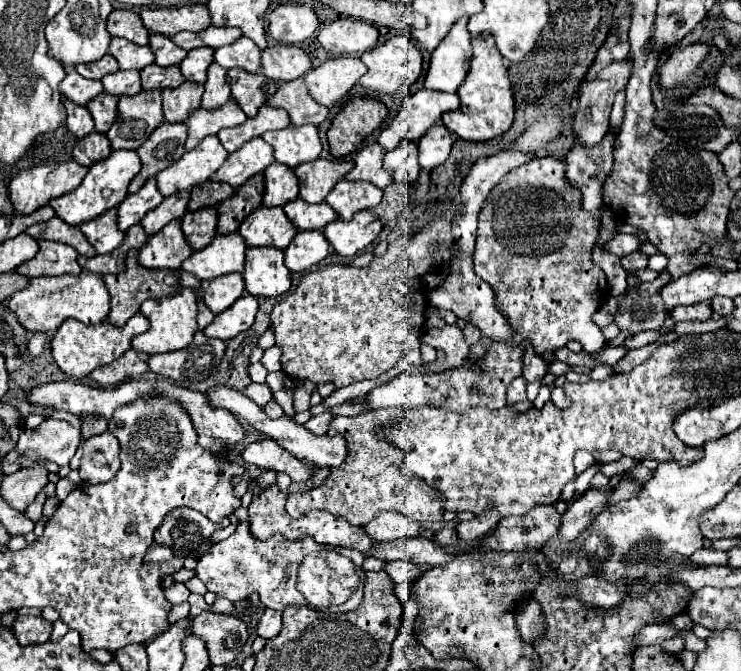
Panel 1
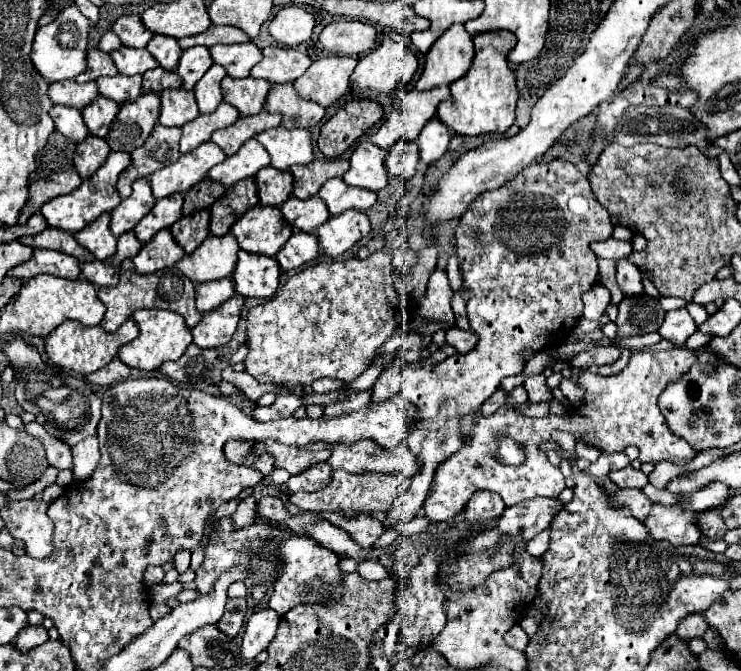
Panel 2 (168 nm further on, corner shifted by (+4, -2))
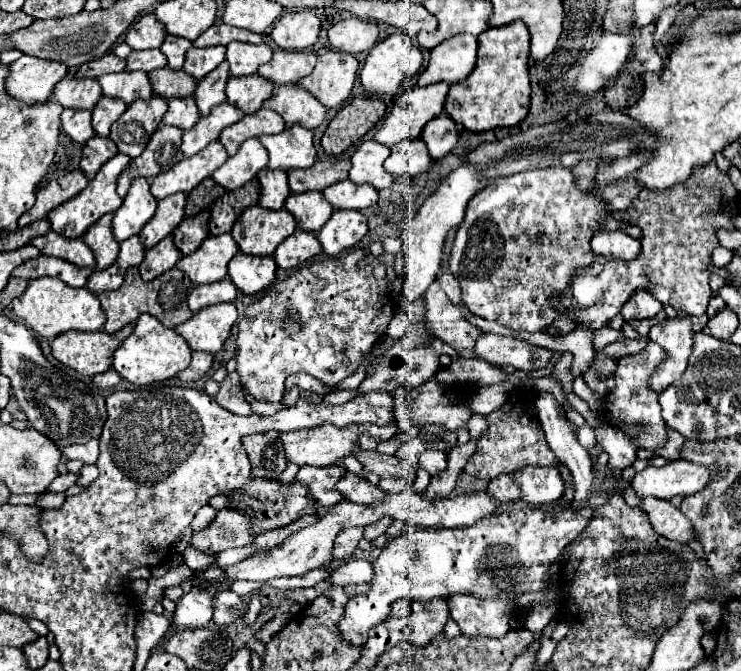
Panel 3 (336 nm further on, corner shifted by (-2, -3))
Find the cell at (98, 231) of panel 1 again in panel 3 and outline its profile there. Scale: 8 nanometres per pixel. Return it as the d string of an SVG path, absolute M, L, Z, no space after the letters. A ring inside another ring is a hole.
M105 214L83 234L83 242L93 250L97 258L97 270L111 266L119 256L119 242L113 236L111 220L113 214Z

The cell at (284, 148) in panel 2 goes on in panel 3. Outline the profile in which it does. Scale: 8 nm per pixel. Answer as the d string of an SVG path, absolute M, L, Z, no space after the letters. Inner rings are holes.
M289 126L279 134L259 136L261 144L269 152L269 168L309 168L315 164L313 132L303 126Z

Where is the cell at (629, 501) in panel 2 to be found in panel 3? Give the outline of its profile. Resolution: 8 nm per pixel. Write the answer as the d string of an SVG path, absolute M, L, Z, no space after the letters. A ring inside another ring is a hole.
M643 498L641 508L649 516L649 522L659 536L665 536L681 544L687 544L695 538L691 522L671 502L659 498Z

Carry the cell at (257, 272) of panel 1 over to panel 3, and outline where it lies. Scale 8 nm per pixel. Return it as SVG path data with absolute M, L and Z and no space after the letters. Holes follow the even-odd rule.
M237 252L229 262L229 278L245 294L259 294L275 282L277 264L271 256L249 256Z

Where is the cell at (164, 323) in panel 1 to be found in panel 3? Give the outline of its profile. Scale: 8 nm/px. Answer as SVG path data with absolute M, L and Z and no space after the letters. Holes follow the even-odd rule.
M143 314L137 318L137 326L133 334L115 350L113 368L129 382L143 386L153 382L163 382L173 378L191 362L191 348L187 346L185 338L175 334L173 328L165 328L155 316Z

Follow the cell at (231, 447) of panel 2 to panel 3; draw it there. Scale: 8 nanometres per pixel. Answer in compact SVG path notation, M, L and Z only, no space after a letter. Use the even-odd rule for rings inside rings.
M277 432L245 436L243 446L251 460L253 470L261 470L259 476L275 480L287 468L285 450L283 450L283 444L279 442Z

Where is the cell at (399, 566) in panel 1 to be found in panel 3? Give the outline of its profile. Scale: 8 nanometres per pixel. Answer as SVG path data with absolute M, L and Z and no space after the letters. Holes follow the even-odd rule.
M351 560L341 564L333 574L331 574L331 582L333 584L365 584L371 582L373 578L373 564L369 560Z

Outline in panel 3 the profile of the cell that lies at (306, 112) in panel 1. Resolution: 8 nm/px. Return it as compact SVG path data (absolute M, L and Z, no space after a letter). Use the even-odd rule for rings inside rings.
M299 84L279 86L275 94L263 102L263 108L279 112L287 126L299 124L309 130L315 130L319 124L323 124L327 112L327 108Z

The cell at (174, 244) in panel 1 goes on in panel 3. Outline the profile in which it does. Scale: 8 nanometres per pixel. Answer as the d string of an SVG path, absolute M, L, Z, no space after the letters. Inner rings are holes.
M167 236L163 238L157 246L149 248L145 252L145 258L143 262L139 264L139 272L141 272L141 278L143 280L153 280L157 276L161 276L163 272L175 268L175 264L179 262L181 258L181 250L173 244L173 238Z

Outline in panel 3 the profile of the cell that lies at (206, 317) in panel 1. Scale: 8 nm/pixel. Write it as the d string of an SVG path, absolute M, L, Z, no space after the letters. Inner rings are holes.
M129 268L127 274L125 274L125 282L119 290L99 294L101 308L107 314L107 322L105 322L103 328L105 328L105 332L115 334L123 326L127 326L129 322L135 322L139 318L139 314L143 314L143 312L149 312L149 314L157 316L167 328L175 328L175 326L193 318L193 312L187 306L189 290L191 290L191 280L177 268L165 272L159 278L149 280L149 282L141 280L137 268Z

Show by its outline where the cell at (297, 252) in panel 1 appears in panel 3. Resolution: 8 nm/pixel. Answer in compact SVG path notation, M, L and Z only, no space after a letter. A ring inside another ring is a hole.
M295 230L277 250L275 250L275 262L279 268L289 270L295 268L309 258L317 256L321 252L321 244L313 232L305 230Z

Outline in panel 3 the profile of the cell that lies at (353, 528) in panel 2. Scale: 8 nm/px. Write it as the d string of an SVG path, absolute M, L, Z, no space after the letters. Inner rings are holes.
M347 528L337 534L335 544L333 544L333 556L335 558L349 558L357 550L359 542L363 540L363 528Z

